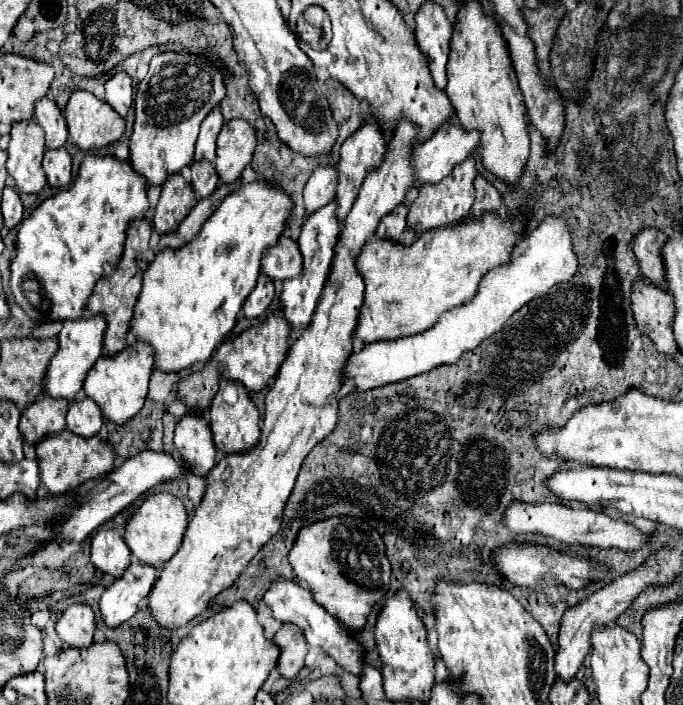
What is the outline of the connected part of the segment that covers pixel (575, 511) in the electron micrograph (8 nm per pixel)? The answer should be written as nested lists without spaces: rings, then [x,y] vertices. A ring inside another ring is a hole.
[[[512,502],[504,514],[504,526],[520,534],[540,534],[546,538],[556,538],[566,546],[596,546],[596,548],[620,548],[620,550],[638,550],[646,544],[648,534],[640,532],[622,518],[610,518],[604,512],[586,508],[586,506],[568,506],[568,504],[526,504]]]

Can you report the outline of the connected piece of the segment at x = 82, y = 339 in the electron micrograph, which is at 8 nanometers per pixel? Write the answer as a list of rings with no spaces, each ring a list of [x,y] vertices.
[[[94,316],[88,320],[76,320],[76,322],[66,322],[64,330],[58,334],[58,352],[48,364],[46,376],[42,380],[42,392],[52,396],[52,398],[64,398],[72,402],[76,394],[84,386],[84,378],[88,370],[94,366],[94,362],[102,356],[102,340],[104,340],[104,330],[106,330],[106,320],[102,316]]]

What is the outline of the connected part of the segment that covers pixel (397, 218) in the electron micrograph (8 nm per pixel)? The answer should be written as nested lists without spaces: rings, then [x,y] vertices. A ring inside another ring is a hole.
[[[400,204],[396,206],[396,210],[392,210],[390,214],[386,214],[378,228],[376,228],[376,236],[378,238],[386,238],[386,240],[398,240],[404,232],[406,232],[406,214],[408,214],[408,206]]]

